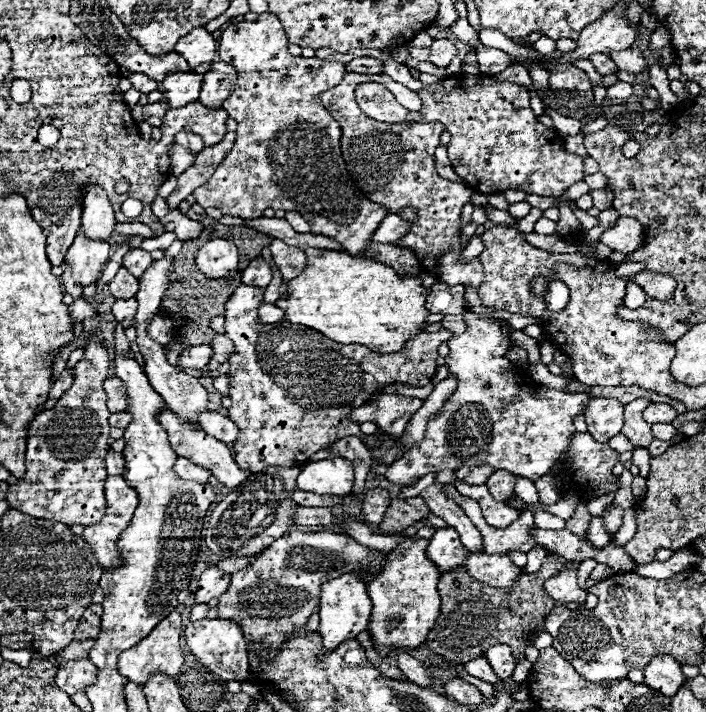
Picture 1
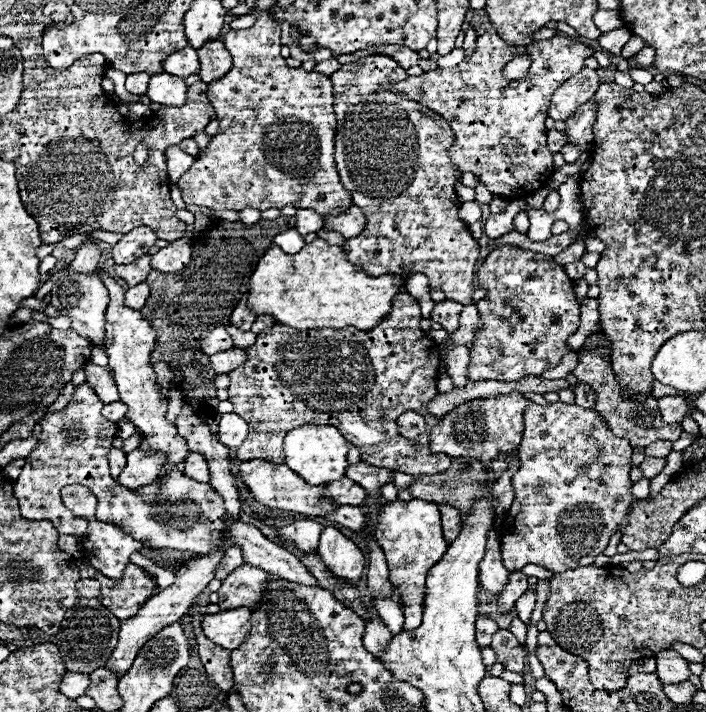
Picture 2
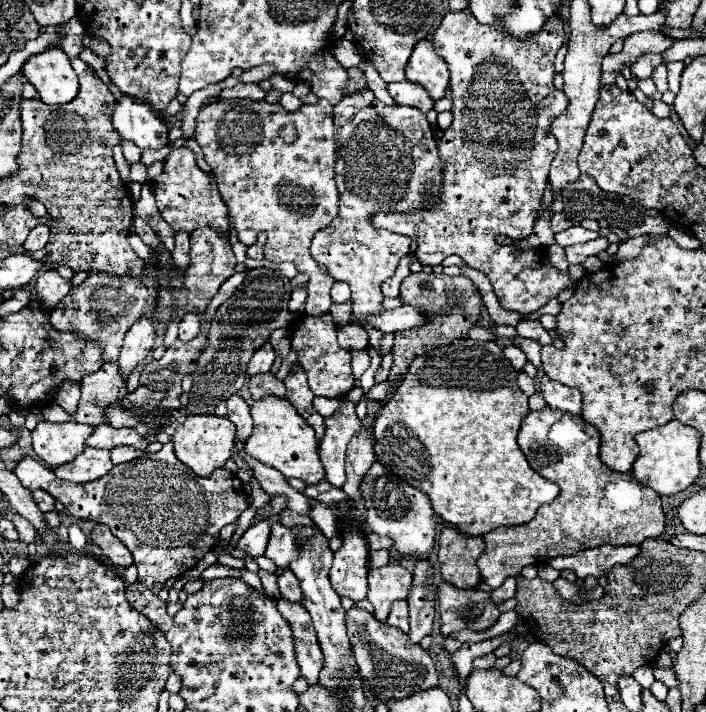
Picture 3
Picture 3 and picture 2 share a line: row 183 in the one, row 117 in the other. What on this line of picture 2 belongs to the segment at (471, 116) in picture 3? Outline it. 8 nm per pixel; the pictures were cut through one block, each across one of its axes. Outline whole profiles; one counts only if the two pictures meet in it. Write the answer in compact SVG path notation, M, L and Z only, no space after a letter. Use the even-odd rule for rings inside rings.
M484 32L476 40L476 50L472 56L468 56L462 64L454 68L436 68L428 70L420 76L408 76L402 82L394 84L396 92L406 92L410 100L420 102L422 106L428 106L430 110L438 112L442 118L448 120L454 132L454 144L450 148L450 158L458 164L462 172L472 172L478 176L478 180L496 196L502 196L506 200L526 200L536 190L544 188L544 184L550 180L554 172L552 152L546 146L546 112L550 104L550 96L554 90L570 80L570 76L578 74L584 66L584 60L592 56L594 50L568 38L568 36L554 36L550 40L538 40L530 42L526 46L514 46L502 40L496 32ZM516 54L530 54L532 66L528 68L528 74L522 80L508 80L504 78L502 70L506 62Z

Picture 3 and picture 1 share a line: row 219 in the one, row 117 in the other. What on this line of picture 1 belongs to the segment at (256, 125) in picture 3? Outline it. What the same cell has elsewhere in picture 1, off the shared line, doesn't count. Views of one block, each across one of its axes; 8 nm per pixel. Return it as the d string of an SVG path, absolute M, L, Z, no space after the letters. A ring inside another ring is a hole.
M268 12L260 14L256 22L230 24L220 36L218 54L220 60L232 64L238 72L238 84L222 104L222 108L228 110L228 116L238 122L236 142L226 158L218 164L214 176L192 192L196 202L202 208L218 208L224 214L238 218L260 218L266 208L286 212L292 210L308 220L314 234L336 236L336 240L342 240L350 254L358 256L388 210L366 200L358 190L352 188L352 180L340 152L340 124L320 102L320 92L340 84L346 72L344 64L302 56L290 58L282 24Z

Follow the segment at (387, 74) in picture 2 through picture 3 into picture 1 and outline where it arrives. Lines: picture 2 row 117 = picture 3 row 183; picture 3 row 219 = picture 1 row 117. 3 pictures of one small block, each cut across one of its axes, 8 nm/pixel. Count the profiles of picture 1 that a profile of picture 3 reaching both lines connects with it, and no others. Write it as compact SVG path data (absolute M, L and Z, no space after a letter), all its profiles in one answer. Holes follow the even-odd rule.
M346 72L338 86L320 94L322 104L326 104L330 114L336 116L342 126L342 156L348 162L346 166L356 186L368 200L390 208L394 214L400 214L404 206L414 208L416 220L410 222L410 230L394 244L410 248L428 274L448 286L464 284L466 288L478 288L484 278L480 260L474 258L470 262L462 262L462 206L470 200L472 190L466 184L454 184L440 178L434 166L434 152L440 146L444 126L436 122L386 124L368 118L354 100L354 88L366 80L372 80L372 76Z

